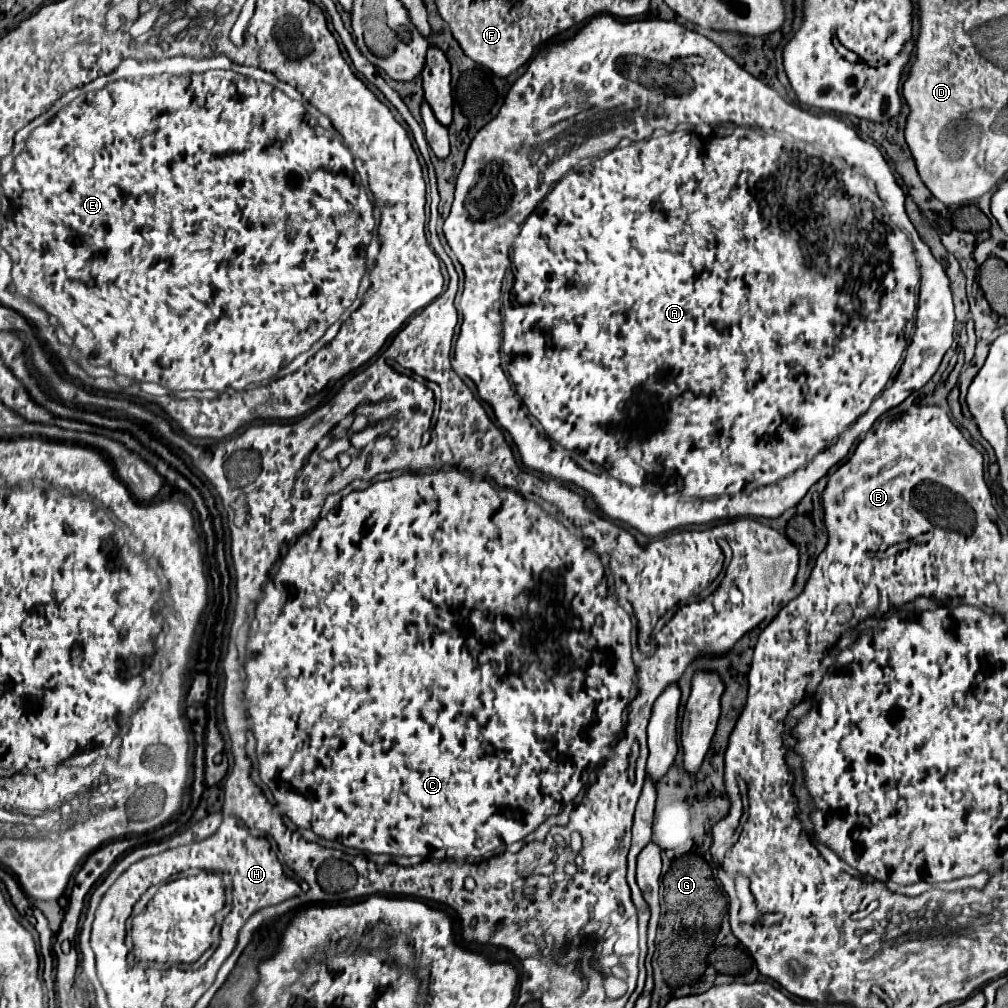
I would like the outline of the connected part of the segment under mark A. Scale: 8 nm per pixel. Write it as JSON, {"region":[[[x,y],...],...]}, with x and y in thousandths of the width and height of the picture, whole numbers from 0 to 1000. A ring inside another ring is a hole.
{"region":[[[593,15],[593,17],[589,17],[585,23],[581,23],[581,25],[579,25],[569,37],[565,37],[565,39],[562,39],[562,41],[548,43],[548,45],[536,49],[534,55],[526,61],[522,72],[520,72],[520,74],[518,74],[518,76],[506,86],[506,90],[504,90],[504,94],[502,94],[502,98],[500,98],[500,104],[496,106],[496,112],[494,112],[486,122],[482,122],[482,124],[470,134],[468,142],[466,142],[466,146],[464,146],[464,150],[462,150],[460,166],[458,166],[458,170],[456,170],[456,174],[454,174],[454,180],[452,180],[452,193],[450,193],[450,201],[448,201],[446,213],[444,213],[442,219],[440,219],[440,233],[442,233],[442,239],[444,239],[446,247],[448,247],[448,251],[452,253],[452,257],[458,261],[458,265],[460,265],[460,273],[462,273],[462,277],[460,277],[460,291],[458,291],[458,299],[456,299],[458,314],[460,314],[460,316],[458,316],[456,332],[454,332],[454,338],[452,338],[450,346],[450,353],[447,357],[448,365],[452,370],[458,370],[459,373],[466,374],[466,376],[472,380],[474,395],[477,398],[481,398],[488,402],[494,420],[506,430],[508,438],[512,439],[512,443],[514,443],[514,447],[516,447],[518,459],[520,459],[524,465],[530,465],[530,467],[534,467],[534,469],[540,469],[540,471],[546,471],[546,473],[550,473],[550,475],[563,477],[563,479],[569,479],[569,481],[577,483],[581,489],[587,491],[589,499],[593,501],[593,505],[595,505],[601,513],[605,513],[605,515],[609,515],[609,517],[617,517],[617,519],[621,519],[621,521],[633,525],[635,529],[639,529],[639,531],[643,531],[643,533],[657,531],[657,529],[667,527],[667,525],[671,525],[671,523],[679,523],[679,521],[696,521],[696,519],[710,517],[710,515],[728,515],[728,513],[762,513],[762,515],[768,515],[768,513],[776,511],[780,505],[788,503],[788,501],[790,501],[790,499],[802,489],[802,485],[804,485],[813,473],[817,473],[817,471],[821,469],[823,463],[827,463],[829,459],[833,459],[833,457],[841,451],[841,447],[843,447],[843,443],[847,441],[847,438],[849,438],[851,434],[855,434],[855,432],[867,422],[867,418],[869,418],[875,410],[879,410],[881,406],[893,402],[893,400],[895,400],[905,388],[917,384],[917,382],[923,378],[923,374],[929,370],[929,366],[931,366],[931,362],[933,362],[937,350],[940,348],[940,344],[942,344],[942,340],[944,340],[946,303],[944,303],[942,285],[940,285],[940,275],[938,275],[935,263],[925,255],[921,243],[917,243],[915,237],[911,235],[907,223],[903,221],[903,217],[901,217],[901,213],[899,213],[899,209],[897,209],[897,191],[895,191],[895,188],[891,186],[891,182],[889,182],[889,178],[887,178],[887,174],[885,174],[885,170],[883,170],[879,158],[875,156],[873,148],[871,148],[869,144],[865,144],[865,142],[855,140],[855,138],[851,136],[847,126],[843,125],[835,118],[829,118],[829,116],[825,116],[825,114],[820,114],[818,110],[812,108],[812,106],[802,106],[802,104],[794,103],[788,89],[786,91],[786,87],[784,86],[783,93],[780,92],[781,88],[779,84],[777,84],[778,86],[775,86],[775,82],[776,81],[772,78],[772,86],[770,86],[770,84],[765,85],[754,80],[754,78],[750,78],[750,76],[746,76],[746,74],[740,72],[736,66],[732,66],[732,63],[726,61],[726,59],[724,59],[724,57],[722,57],[712,45],[708,45],[704,39],[700,39],[700,37],[694,35],[694,33],[688,33],[688,31],[677,27],[677,25],[671,23],[671,21],[659,21],[659,19],[613,21],[613,19],[609,19],[607,15]],[[633,80],[651,80],[651,88],[645,88],[645,86],[641,86],[641,84],[637,84],[637,82],[633,82]],[[673,122],[688,122],[688,124],[692,124],[692,122],[702,122],[704,126],[702,126],[702,128],[685,126],[685,128],[669,130],[669,126],[671,126]],[[651,128],[659,128],[659,130],[667,130],[667,132],[657,134],[657,136],[645,136]],[[619,136],[625,138],[625,140],[631,140],[631,142],[627,142],[627,144],[623,144],[623,146],[617,146],[617,148],[611,148],[613,142],[615,142]],[[583,154],[585,154],[585,156],[593,156],[593,158],[589,158],[589,162],[583,162],[583,164],[575,166],[573,170],[562,172],[562,170],[567,168],[575,158],[579,158],[579,156],[583,156]],[[847,166],[855,168],[855,172],[857,172],[861,178],[865,178],[865,180],[869,182],[869,189],[871,189],[871,191],[867,189],[867,186],[863,184],[863,180],[861,180],[857,174],[853,174]],[[506,263],[508,263],[508,273],[510,273],[510,277],[508,277],[506,281],[500,281],[500,283],[498,283],[500,273],[506,269]],[[913,271],[915,271],[915,283],[913,283],[911,307],[909,307],[909,291],[907,291],[907,287],[909,287],[909,283],[911,283],[911,279],[913,279]],[[498,316],[500,316],[500,336],[498,336],[498,342],[500,342],[502,358],[504,358],[504,360],[502,360],[502,368],[504,368],[504,372],[500,372],[498,362],[496,362],[496,354],[498,354],[498,348],[496,348]],[[897,346],[899,346],[899,354],[897,354],[897,358],[895,358],[895,364],[893,364],[891,372],[885,376],[885,380],[879,384],[879,380],[881,380],[881,376],[883,376],[887,364],[891,362],[891,358],[893,358]]]}

